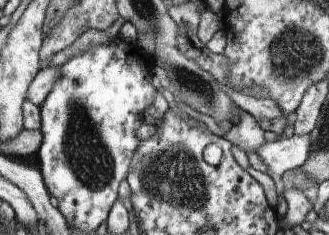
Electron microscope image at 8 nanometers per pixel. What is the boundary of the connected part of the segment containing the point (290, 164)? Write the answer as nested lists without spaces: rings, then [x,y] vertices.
[[[309,134],[292,135],[288,138],[279,136],[274,142],[262,143],[256,150],[258,158],[266,164],[268,176],[272,178],[276,193],[278,194],[278,204],[275,212],[279,218],[284,217],[287,205],[283,198],[283,189],[286,184],[281,177],[284,172],[299,169],[308,160],[308,150],[310,150]]]

